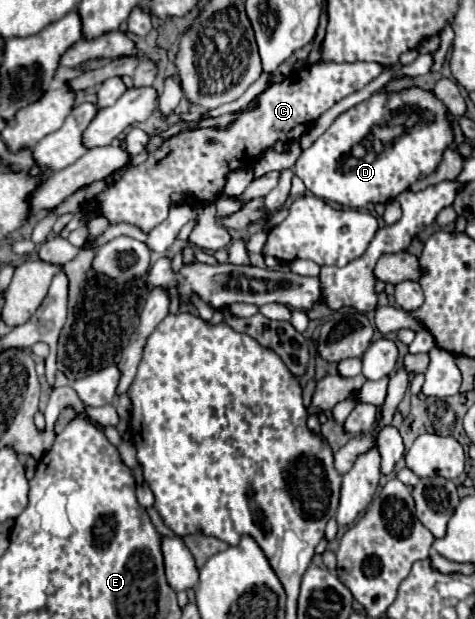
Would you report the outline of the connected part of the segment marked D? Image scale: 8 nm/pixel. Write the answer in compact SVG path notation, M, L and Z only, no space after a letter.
M420 86L404 88L400 92L376 92L366 102L342 112L332 126L300 154L294 166L294 174L306 184L306 188L328 202L338 202L346 208L366 208L366 204L386 204L398 194L406 192L416 180L436 172L442 154L454 142L454 130L448 120L446 104L432 92Z

